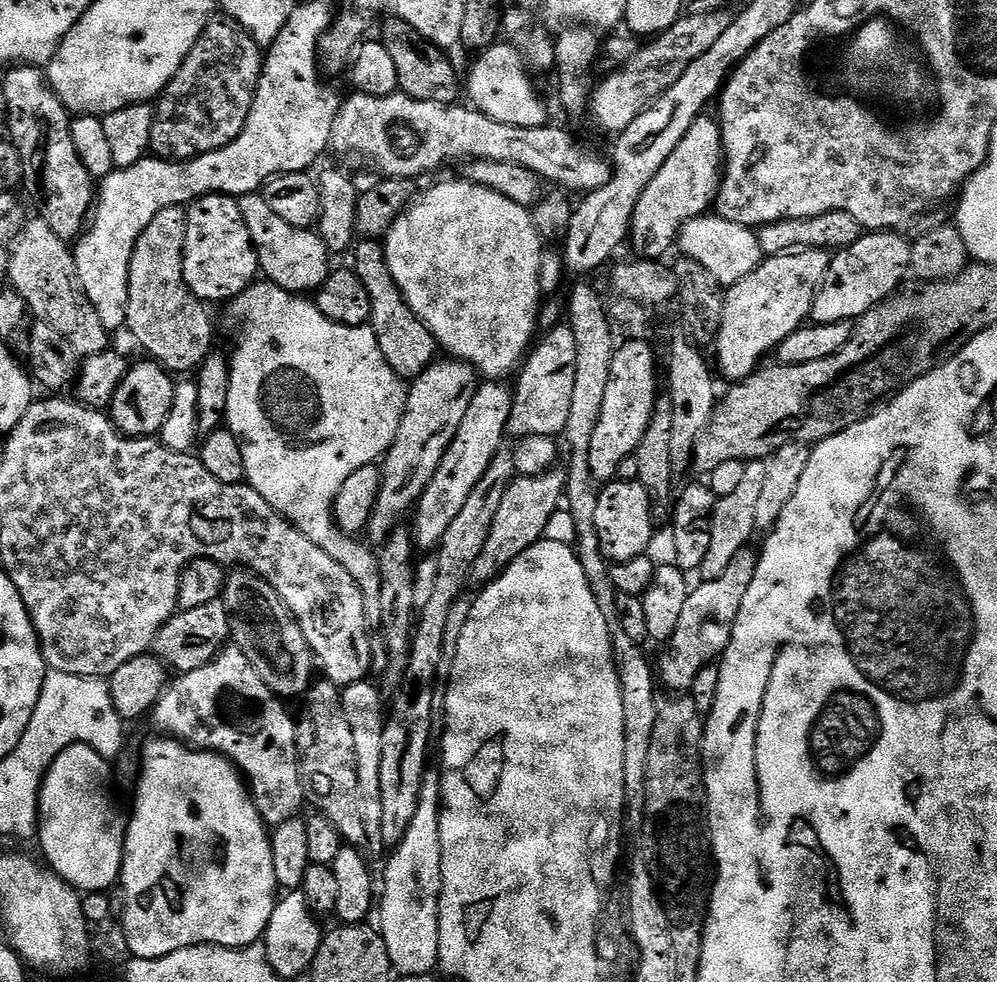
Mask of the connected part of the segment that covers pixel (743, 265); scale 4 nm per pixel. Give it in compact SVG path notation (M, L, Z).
M718 214L695 216L680 228L678 248L683 255L710 273L721 286L731 286L742 282L765 259L757 233L751 228L723 220Z

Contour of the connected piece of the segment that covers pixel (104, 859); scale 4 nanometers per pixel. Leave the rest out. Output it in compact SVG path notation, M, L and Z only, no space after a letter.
M75 744L58 754L40 785L38 841L40 840L40 848L44 851L43 859L47 867L81 894L107 893L117 887L120 879L124 861L126 816L116 809L116 804L112 801L112 784L114 785L114 772L109 761L102 759L90 745Z

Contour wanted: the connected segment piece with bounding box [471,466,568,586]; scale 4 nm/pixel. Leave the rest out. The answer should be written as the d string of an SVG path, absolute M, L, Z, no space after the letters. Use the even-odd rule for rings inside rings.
M556 466L541 476L516 476L512 485L506 490L502 498L502 507L494 518L494 526L490 526L490 538L486 538L486 546L482 546L482 554L472 567L471 583L476 586L491 584L501 572L507 570L510 562L518 558L530 546L539 540L545 539L548 523L556 512L556 507L561 507L564 500L564 487L566 486L567 471Z

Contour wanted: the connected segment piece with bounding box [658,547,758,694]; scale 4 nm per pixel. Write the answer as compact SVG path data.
M751 547L738 550L723 574L713 580L700 580L697 588L695 585L689 591L678 627L663 645L660 664L658 660L658 680L663 687L665 684L669 688L669 693L687 693L699 672L708 664L717 663L728 649L738 610L742 610L742 598L746 598L746 590L750 590L750 582L754 582L758 556L752 551Z

